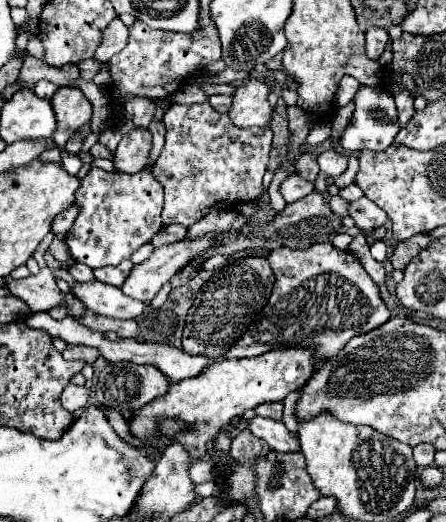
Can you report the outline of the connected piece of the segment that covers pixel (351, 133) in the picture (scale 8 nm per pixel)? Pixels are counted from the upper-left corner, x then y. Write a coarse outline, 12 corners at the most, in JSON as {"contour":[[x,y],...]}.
{"contour":[[360,85],[340,145],[386,151],[400,131],[386,87]]}

